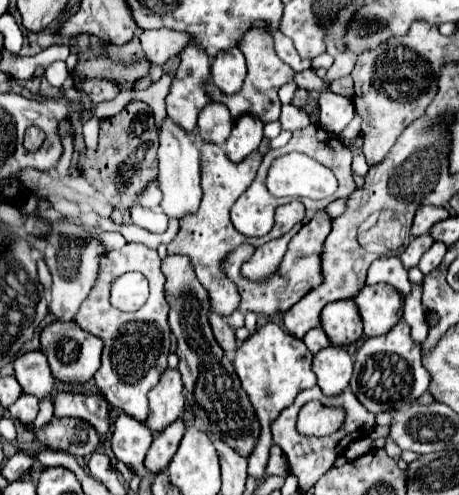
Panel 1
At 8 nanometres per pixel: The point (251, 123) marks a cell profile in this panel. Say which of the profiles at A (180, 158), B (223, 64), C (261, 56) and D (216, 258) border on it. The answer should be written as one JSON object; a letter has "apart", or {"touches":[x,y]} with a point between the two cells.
{"A":"apart","B":"apart","C":{"touches":[252,115]},"D":{"touches":[240,160]}}

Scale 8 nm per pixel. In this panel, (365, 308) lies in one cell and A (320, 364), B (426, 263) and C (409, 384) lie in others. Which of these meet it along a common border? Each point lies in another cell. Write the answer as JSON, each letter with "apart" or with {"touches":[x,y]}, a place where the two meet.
{"A":"apart","B":"apart","C":{"touches":[383,334]}}

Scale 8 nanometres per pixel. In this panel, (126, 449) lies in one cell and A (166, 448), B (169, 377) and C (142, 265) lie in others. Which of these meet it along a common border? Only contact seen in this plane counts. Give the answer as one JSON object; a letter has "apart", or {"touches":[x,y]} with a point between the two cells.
{"A":{"touches":[145,457]},"B":{"touches":[149,428]},"C":{"touches":[133,417]}}

